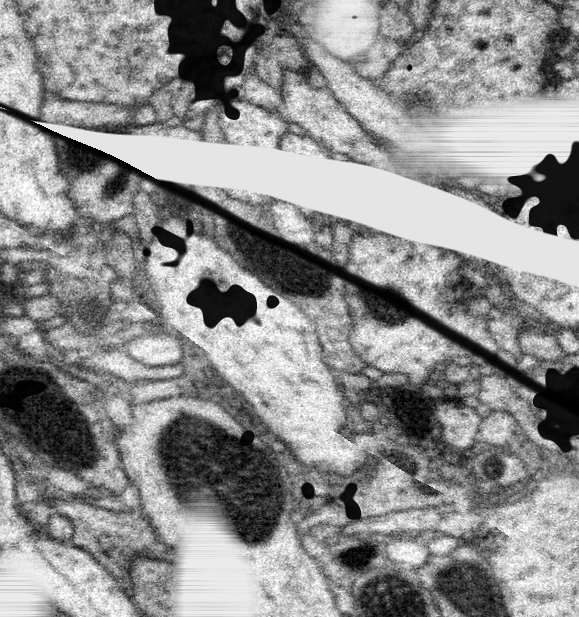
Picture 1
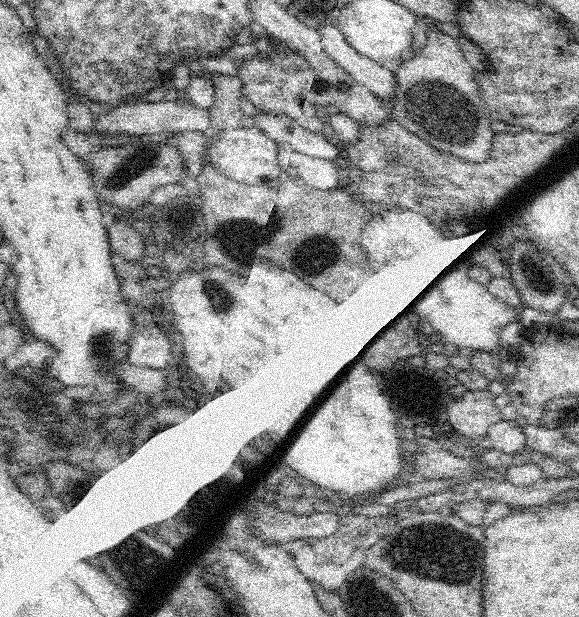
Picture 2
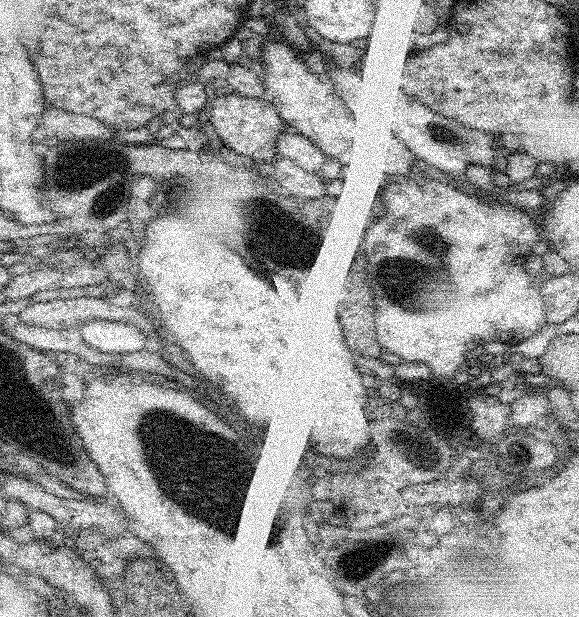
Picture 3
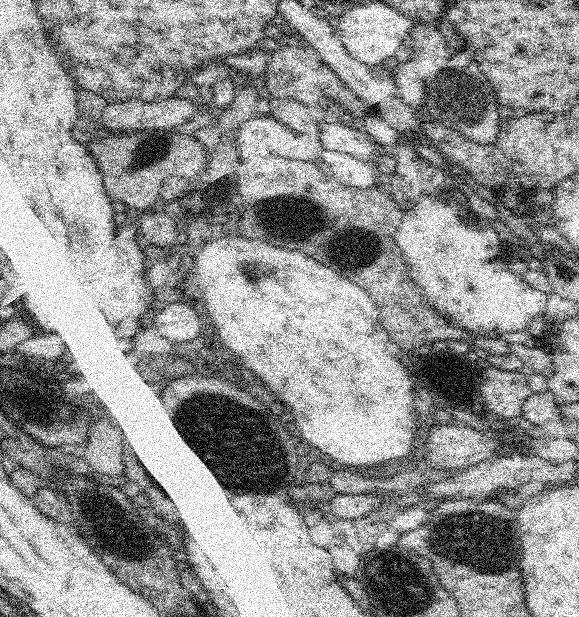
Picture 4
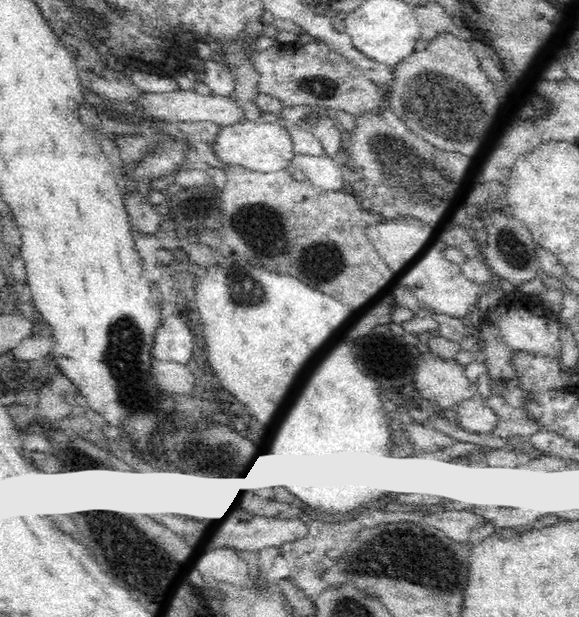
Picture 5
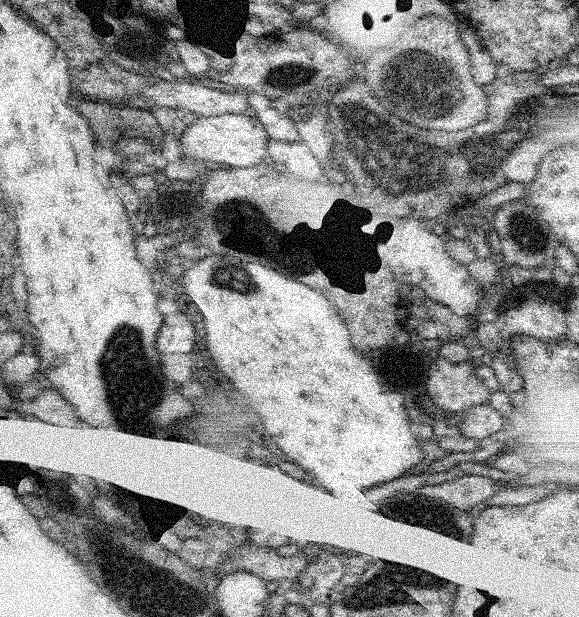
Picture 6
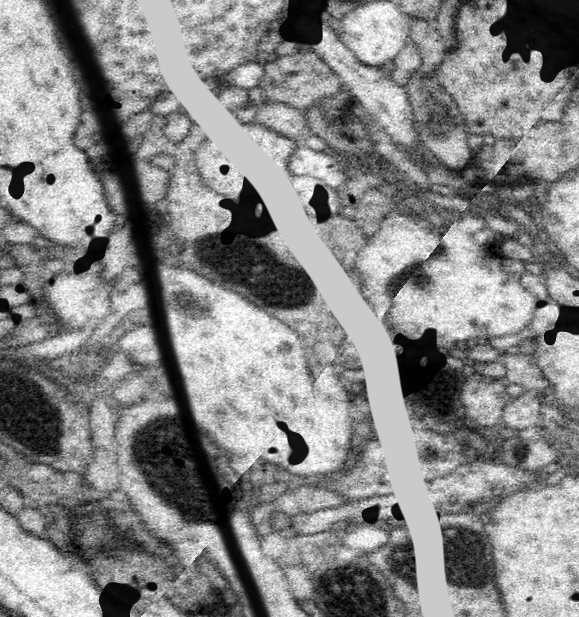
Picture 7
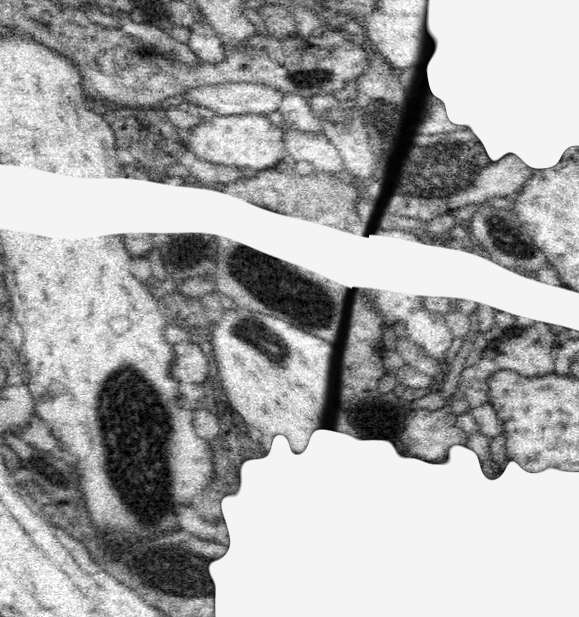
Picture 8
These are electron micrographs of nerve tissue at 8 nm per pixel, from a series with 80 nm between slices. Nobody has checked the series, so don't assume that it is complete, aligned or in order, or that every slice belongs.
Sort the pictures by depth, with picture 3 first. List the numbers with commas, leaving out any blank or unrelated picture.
3, 1, 7, 4, 2, 5, 6, 8

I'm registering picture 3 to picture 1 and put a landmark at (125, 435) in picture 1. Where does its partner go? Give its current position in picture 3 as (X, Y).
(94, 425)

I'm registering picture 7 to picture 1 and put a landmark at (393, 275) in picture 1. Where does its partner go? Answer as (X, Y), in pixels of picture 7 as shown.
(422, 243)

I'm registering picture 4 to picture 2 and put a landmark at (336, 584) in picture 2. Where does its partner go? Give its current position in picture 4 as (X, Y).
(353, 567)

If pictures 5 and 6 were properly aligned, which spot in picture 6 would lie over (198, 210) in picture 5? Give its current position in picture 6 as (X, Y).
(179, 201)

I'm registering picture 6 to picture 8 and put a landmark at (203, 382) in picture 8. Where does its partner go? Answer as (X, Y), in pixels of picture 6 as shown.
(195, 352)

